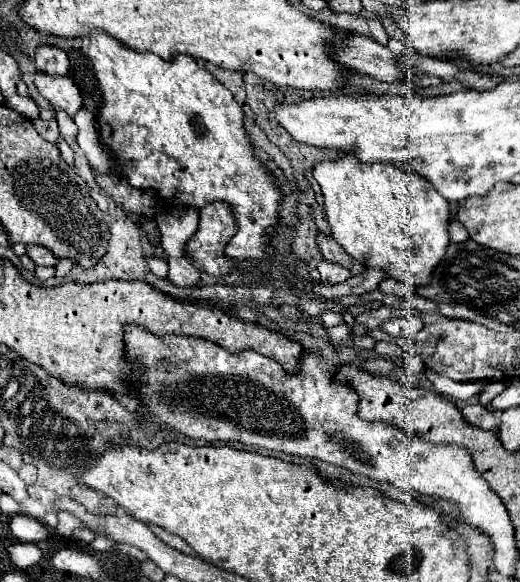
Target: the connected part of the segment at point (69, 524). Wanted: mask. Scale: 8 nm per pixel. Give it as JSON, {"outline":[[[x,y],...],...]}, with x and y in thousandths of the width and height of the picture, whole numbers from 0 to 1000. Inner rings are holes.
{"outline":[[[113,880],[110,887],[113,887],[113,907],[110,907],[110,914],[113,914],[121,924],[133,924],[133,921],[137,921],[137,914],[140,914],[140,911],[148,911],[148,907],[167,907],[167,911],[183,914],[171,900],[163,900],[160,893],[152,893],[152,890],[137,887],[133,880]]]}

